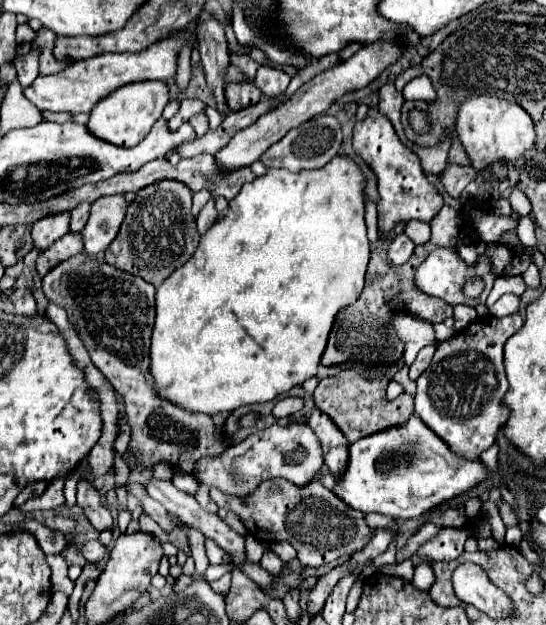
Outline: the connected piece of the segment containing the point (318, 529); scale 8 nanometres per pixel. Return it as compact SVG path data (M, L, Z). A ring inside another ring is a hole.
M266 480L254 490L252 498L246 498L244 504L238 498L226 496L222 492L210 492L210 496L218 508L226 508L238 514L248 534L254 538L262 542L290 542L304 566L322 566L342 556L352 556L372 538L372 530L366 526L364 514L340 502L340 498L326 490L320 480L312 480L304 488L298 488L288 480Z

